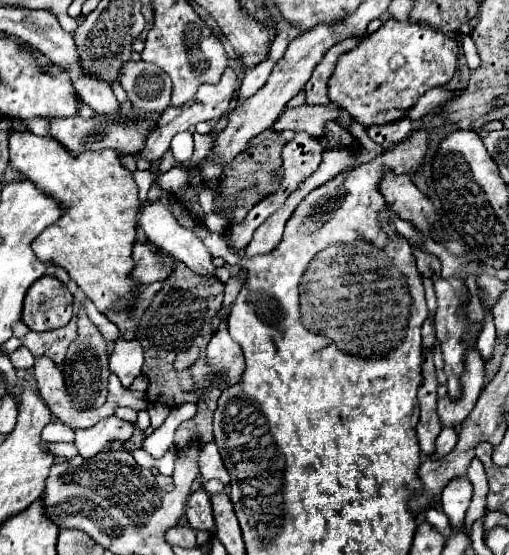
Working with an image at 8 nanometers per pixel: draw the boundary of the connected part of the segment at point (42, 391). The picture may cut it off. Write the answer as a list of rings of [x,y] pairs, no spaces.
[[[41,355],[35,359],[33,375],[39,387],[39,395],[43,397],[51,413],[71,429],[89,429],[99,419],[107,417],[107,401],[99,409],[83,409],[83,411],[71,405],[63,375],[49,357]]]

